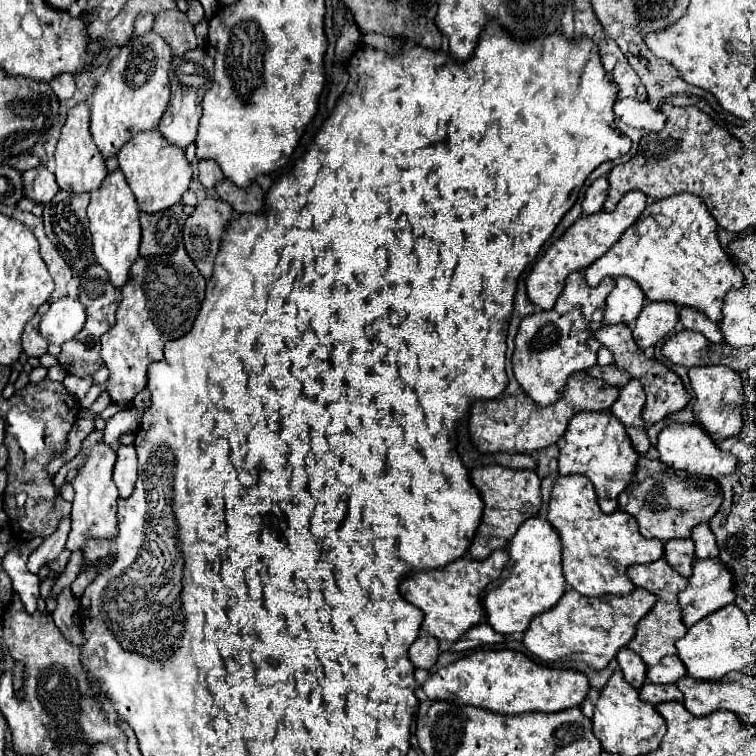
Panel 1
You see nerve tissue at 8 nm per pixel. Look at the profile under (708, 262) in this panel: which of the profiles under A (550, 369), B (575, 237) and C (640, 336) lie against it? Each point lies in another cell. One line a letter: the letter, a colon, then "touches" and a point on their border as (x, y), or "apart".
A: touches (599, 283)
B: touches (619, 237)
C: touches (663, 301)

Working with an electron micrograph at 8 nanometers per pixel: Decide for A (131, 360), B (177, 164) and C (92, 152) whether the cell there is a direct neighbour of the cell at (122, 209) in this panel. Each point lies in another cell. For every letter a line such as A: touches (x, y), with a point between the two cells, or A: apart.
A: touches (129, 273)
B: touches (130, 189)
C: touches (100, 184)

